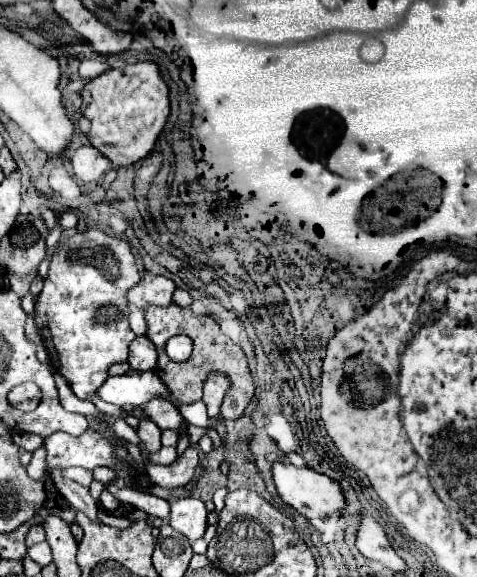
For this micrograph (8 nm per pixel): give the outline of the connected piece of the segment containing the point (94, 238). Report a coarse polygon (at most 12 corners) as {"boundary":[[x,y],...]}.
{"boundary":[[77,233],[51,255],[35,323],[51,365],[139,445],[97,395],[135,333],[127,241]]}

